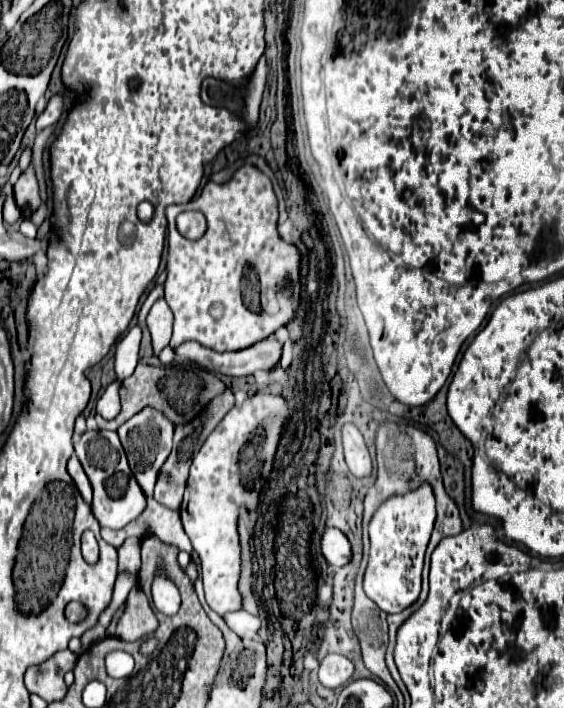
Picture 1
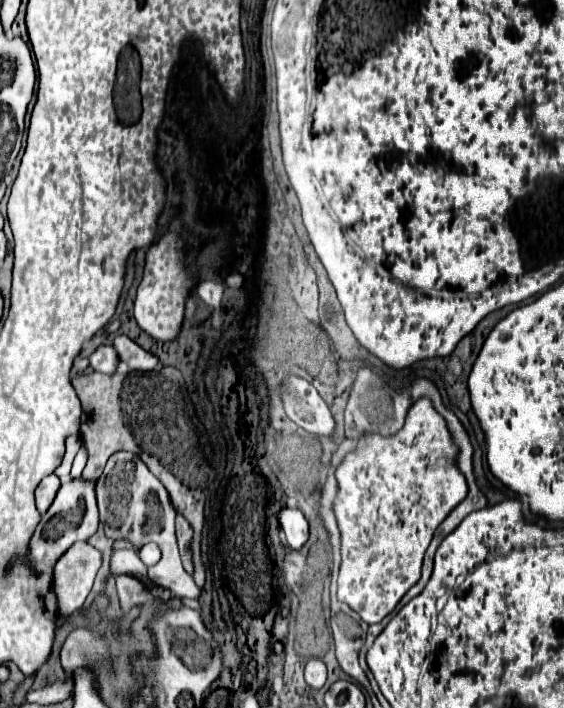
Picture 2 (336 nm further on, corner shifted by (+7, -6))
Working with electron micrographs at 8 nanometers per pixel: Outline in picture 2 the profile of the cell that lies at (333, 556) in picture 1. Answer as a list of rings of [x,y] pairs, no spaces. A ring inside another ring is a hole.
[[[284,507],[278,511],[280,529],[286,535],[286,545],[290,549],[300,549],[308,539],[308,521],[306,517],[292,507]]]

